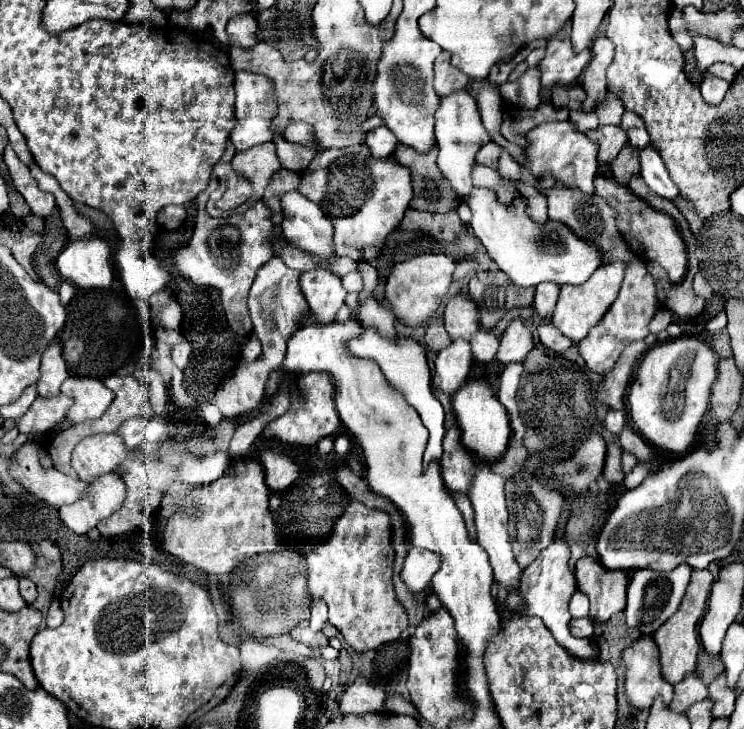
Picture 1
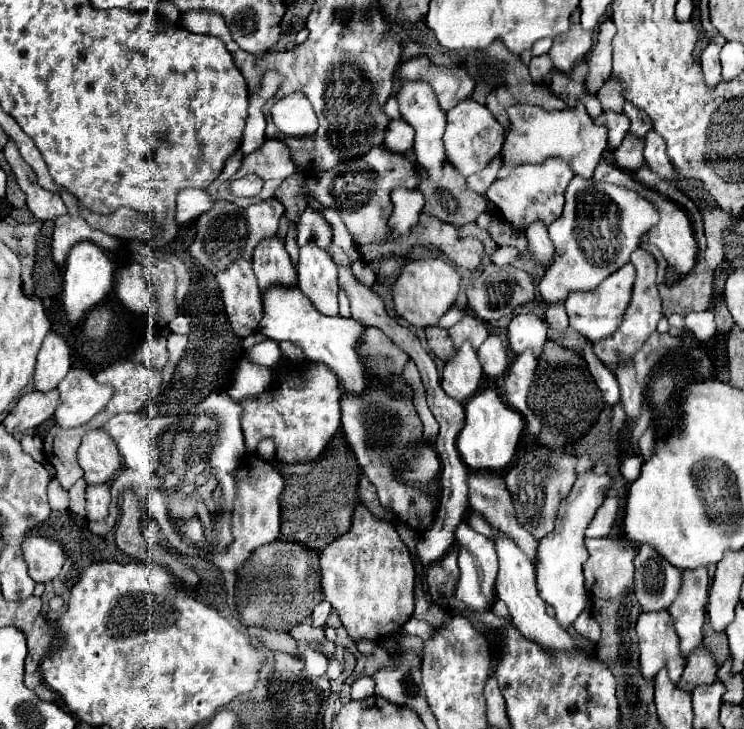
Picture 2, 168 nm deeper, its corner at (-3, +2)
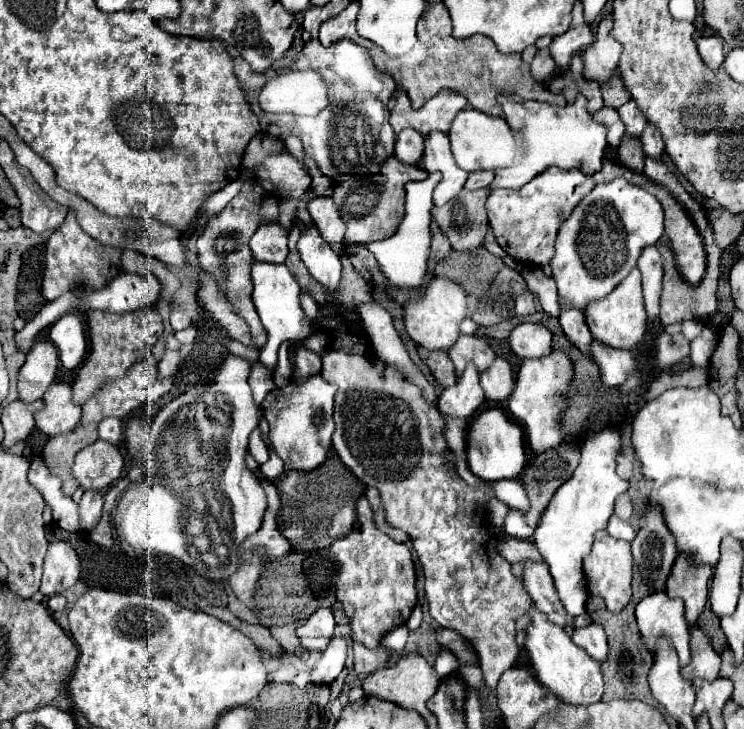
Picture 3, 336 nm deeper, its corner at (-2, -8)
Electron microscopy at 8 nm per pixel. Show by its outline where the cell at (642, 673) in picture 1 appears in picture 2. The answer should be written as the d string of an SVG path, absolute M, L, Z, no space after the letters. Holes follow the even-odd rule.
M668 610L658 612L642 612L636 622L636 632L640 640L640 670L644 678L654 678L662 666L668 668L672 682L678 682L684 670L686 660L678 654L678 634L674 634L674 618L670 618Z

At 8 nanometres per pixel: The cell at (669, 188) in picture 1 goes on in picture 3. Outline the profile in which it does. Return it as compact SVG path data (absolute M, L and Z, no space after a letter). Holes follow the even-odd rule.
M647 124L645 132L639 138L641 138L641 144L643 144L645 156L653 158L653 160L659 160L661 154L663 154L663 138L657 132L657 128L651 128L651 124Z

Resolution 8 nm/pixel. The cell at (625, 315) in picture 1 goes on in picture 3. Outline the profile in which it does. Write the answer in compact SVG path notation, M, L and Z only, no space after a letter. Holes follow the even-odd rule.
M655 246L645 248L645 252L641 254L637 262L637 268L641 270L641 276L643 276L643 298L645 298L647 324L651 324L659 316L659 294L661 294L661 278L663 278L661 256Z

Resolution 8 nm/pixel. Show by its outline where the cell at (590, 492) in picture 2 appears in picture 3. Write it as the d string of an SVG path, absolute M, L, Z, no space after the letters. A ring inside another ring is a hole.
M605 428L589 436L581 446L581 462L577 472L555 492L533 534L533 542L537 544L543 560L549 564L559 600L563 602L569 616L585 614L587 588L581 570L583 560L591 552L595 532L607 526L607 520L613 514L615 498L627 490L627 482L621 480L615 472L615 456L619 454L619 448L621 440L617 428Z

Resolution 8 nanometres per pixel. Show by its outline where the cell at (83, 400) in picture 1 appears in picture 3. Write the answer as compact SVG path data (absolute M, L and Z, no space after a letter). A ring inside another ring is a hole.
M55 382L45 394L45 408L37 412L37 428L47 436L73 432L83 416L83 410L73 402L73 386L65 382Z

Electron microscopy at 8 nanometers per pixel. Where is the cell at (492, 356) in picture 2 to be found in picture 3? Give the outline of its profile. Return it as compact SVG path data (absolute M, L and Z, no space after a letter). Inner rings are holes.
M497 356L493 364L481 372L481 388L485 390L485 396L489 400L495 400L495 402L507 400L509 392L513 390L513 384L515 384L513 370L507 364L507 360L501 356Z

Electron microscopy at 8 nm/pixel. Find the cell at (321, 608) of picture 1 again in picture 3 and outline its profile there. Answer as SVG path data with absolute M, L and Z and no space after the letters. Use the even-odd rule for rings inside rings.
M321 608L315 614L311 614L311 618L297 628L297 636L305 638L305 636L333 636L333 628L335 628L335 620L333 620L333 612L329 608Z

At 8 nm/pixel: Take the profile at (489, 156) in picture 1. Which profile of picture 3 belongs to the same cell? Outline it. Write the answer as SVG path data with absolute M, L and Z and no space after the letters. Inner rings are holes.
M471 172L467 182L465 182L465 188L469 190L481 190L481 188L487 188L493 180L493 172Z

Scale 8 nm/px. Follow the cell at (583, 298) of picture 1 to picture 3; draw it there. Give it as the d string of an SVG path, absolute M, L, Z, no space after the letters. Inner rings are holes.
M633 268L629 272L629 276L625 280L621 280L609 296L589 304L589 308L583 310L583 316L585 316L585 322L591 330L593 340L597 340L599 344L613 346L613 348L633 350L639 344L639 340L643 338L645 330L647 330L647 316L645 316L645 306L643 306L639 270Z

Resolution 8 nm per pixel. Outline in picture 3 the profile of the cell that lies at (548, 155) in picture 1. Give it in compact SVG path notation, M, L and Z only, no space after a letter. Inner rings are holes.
M579 94L575 104L567 106L551 106L533 100L517 100L517 96L499 96L499 104L503 108L503 116L513 130L513 138L517 152L513 164L509 168L501 168L495 172L495 180L491 182L491 190L495 188L521 188L533 176L543 172L549 166L559 168L577 168L583 174L591 176L599 172L603 152L607 148L605 128L591 120L587 112L587 100Z

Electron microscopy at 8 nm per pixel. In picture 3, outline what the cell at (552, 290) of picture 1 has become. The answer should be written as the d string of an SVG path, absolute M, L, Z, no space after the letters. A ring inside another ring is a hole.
M625 178L613 180L609 184L597 184L571 212L571 216L561 224L555 256L549 262L553 270L553 280L557 282L559 300L569 308L583 310L587 304L607 296L637 264L643 248L653 246L663 234L663 208L655 196L629 184Z

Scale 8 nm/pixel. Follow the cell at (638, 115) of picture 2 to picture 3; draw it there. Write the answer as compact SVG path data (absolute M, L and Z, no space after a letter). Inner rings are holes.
M629 100L627 104L623 104L619 108L619 116L621 116L629 136L641 136L641 132L647 126L647 120L645 120L645 114L641 114L641 110L637 108L637 104L633 100Z

